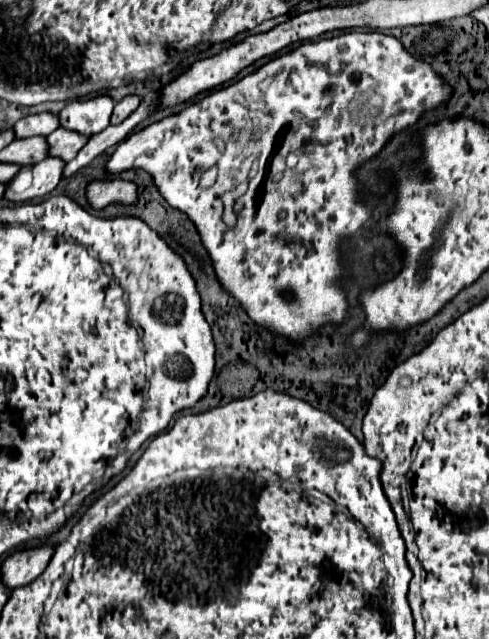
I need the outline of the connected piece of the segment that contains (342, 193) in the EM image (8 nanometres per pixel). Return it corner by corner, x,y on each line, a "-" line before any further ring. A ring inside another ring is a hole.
345,32
341,36
333,36
327,40
317,40
317,42
305,42
301,46
297,46
295,50
277,56
273,60
269,60
265,66
257,68
255,72
247,74
245,78
241,78
235,84
229,84
221,90
213,90
209,92
205,98
201,98
195,104
185,106
183,110
179,110
177,114
171,114
159,122
153,122
149,126
145,126
139,132
133,132
125,142
121,142
117,146
117,150
113,152
113,156
107,162
107,172
111,174
119,174
123,170
129,168
143,168
147,174
151,174
153,182
157,184
157,190
161,192
161,196
167,200
169,206
181,210
183,214
189,216
189,220
193,220
199,236
201,236
201,244
205,246
211,262
213,262
213,270
217,280
221,282
223,290
227,294
231,294
241,308
245,310
245,314
261,328
269,330
275,338
283,338
289,344
303,344
307,338
311,338
313,334
317,334
321,328
325,326
343,326
345,320
351,316
349,310
349,302
347,302
347,290
345,290
345,280
353,278
353,266
349,260
343,258
343,250
341,244
349,238
355,238
357,234
365,232
365,224
371,218
373,210
379,204
379,196
377,194
361,194
359,192
359,182
355,178
355,172
371,158
377,158
381,154
381,150
385,148
385,144
399,132
407,130
409,126
417,124
421,120
421,116
427,110
439,108
443,104
447,104
453,96
453,88
431,68
431,64
423,64
419,58
415,58
413,54
409,54
405,50
405,46
401,46
401,42
395,36
389,34
381,34
381,32
-
289,152
301,152
301,160
295,166
295,170
287,172
285,166
285,158
-
209,168
217,168
217,182
211,188
201,188
199,184
199,176
203,170
-
245,176
249,176
249,188
243,196
239,196
233,204
233,212
237,216
237,225
234,228
228,228
223,222
223,202
221,202
221,194
227,190
233,190
241,180
245,180
-
303,190
303,194
293,200
291,196
295,192

